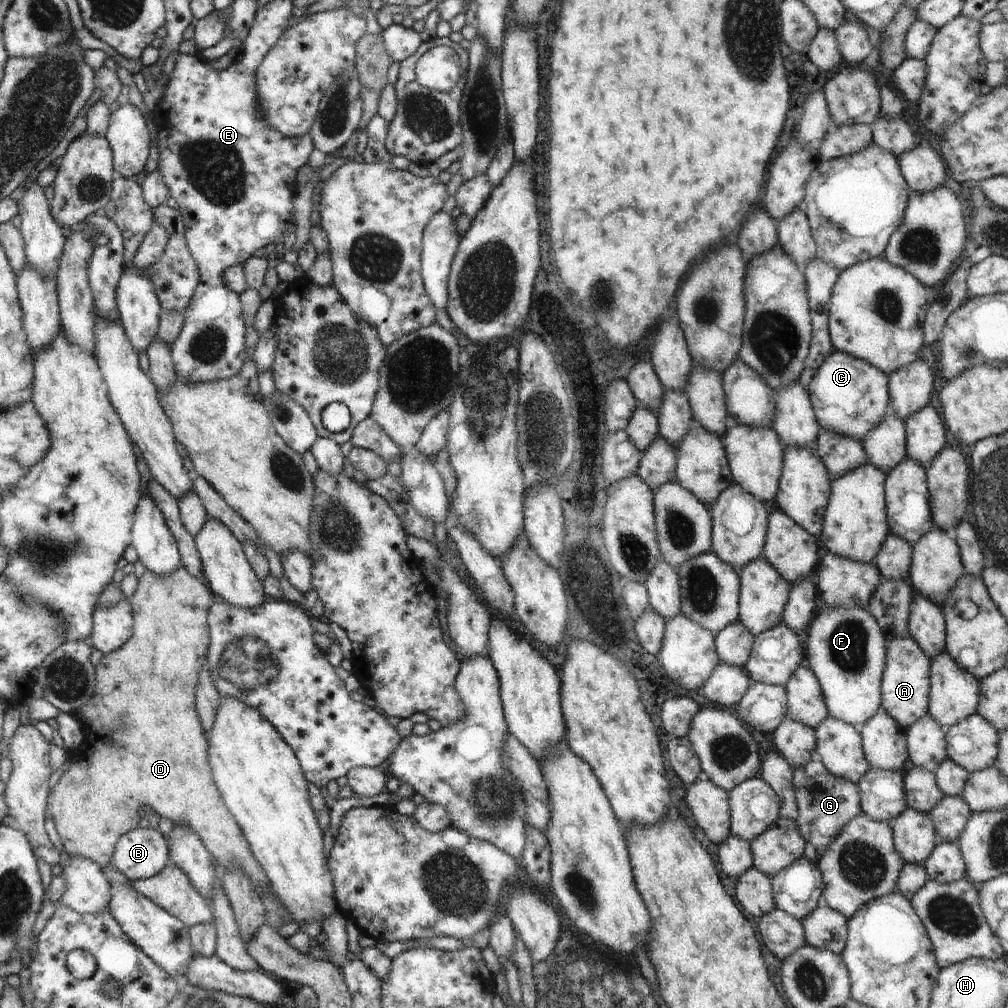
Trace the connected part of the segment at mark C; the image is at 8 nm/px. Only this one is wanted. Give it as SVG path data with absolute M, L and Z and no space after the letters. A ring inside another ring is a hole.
M833 352L812 377L807 391L822 430L862 442L890 411L889 378L874 365L846 353Z

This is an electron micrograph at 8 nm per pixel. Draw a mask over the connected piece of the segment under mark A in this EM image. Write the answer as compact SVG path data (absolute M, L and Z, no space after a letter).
M909 634L888 643L886 666L881 678L881 707L907 729L929 712L931 660Z

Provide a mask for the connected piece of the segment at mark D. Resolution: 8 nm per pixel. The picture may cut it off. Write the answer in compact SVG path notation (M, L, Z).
M182 566L176 568L171 575L166 576L158 576L152 571L146 569L142 576L137 579L137 588L129 600L134 617L133 635L122 648L104 655L104 658L101 658L100 662L95 665L96 680L94 696L90 697L89 701L84 706L80 706L78 710L72 712L72 714L76 716L76 720L80 722L85 739L78 750L66 751L66 755L67 753L70 753L70 756L72 756L73 762L70 769L65 771L55 787L49 792L47 807L51 832L60 848L67 852L70 857L81 856L89 858L104 869L108 864L113 862L113 852L119 838L123 834L134 830L142 824L138 817L138 809L140 806L152 806L159 816L168 818L168 820L172 820L174 823L186 823L191 830L199 836L199 839L206 847L206 850L211 854L212 858L217 860L217 863L220 863L223 866L224 870L226 867L240 867L241 869L244 869L248 873L249 879L252 879L253 883L257 886L256 890L258 891L258 894L263 898L267 910L266 923L273 926L278 931L277 925L280 918L283 918L285 921L290 921L290 918L288 917L288 913L283 907L283 904L277 899L275 893L271 892L270 888L269 893L274 895L272 899L265 898L262 894L260 884L265 883L269 885L267 876L263 871L263 868L258 864L258 861L254 858L254 855L251 853L240 825L237 824L234 815L229 811L224 799L221 798L220 791L213 779L212 769L209 763L207 736L203 730L203 726L201 725L197 713L197 684L201 668L205 662L206 652L204 652L203 649L207 649L210 642L210 631L207 625L207 620L208 611L210 610L211 604L214 602L214 594L205 581L190 576Z

